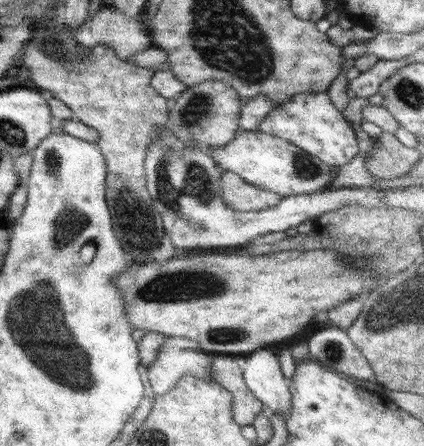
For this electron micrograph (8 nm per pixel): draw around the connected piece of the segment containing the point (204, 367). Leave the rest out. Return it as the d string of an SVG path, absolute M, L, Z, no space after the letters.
M160 346L158 358L148 368L148 379L154 394L166 394L184 375L213 382L215 353L202 354L196 350L182 350L172 346Z

